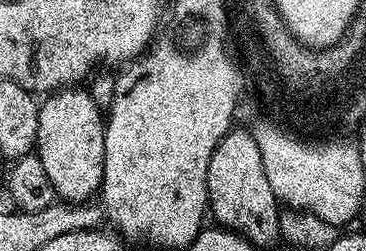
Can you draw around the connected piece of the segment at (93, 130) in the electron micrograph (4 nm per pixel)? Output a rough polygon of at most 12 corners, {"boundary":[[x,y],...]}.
{"boundary":[[77,86],[47,94],[36,154],[59,200],[99,194],[104,112]]}

